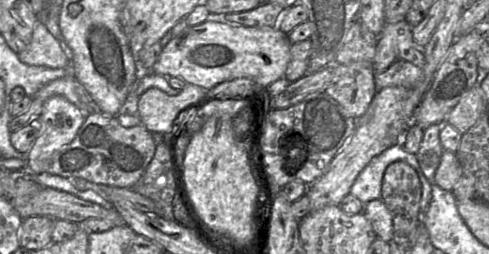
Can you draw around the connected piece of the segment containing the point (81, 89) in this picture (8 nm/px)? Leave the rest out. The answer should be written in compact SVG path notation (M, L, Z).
M73 75L51 81L43 86L32 99L46 101L53 96L63 96L76 107L86 118L93 113L89 104L94 101L86 88Z

